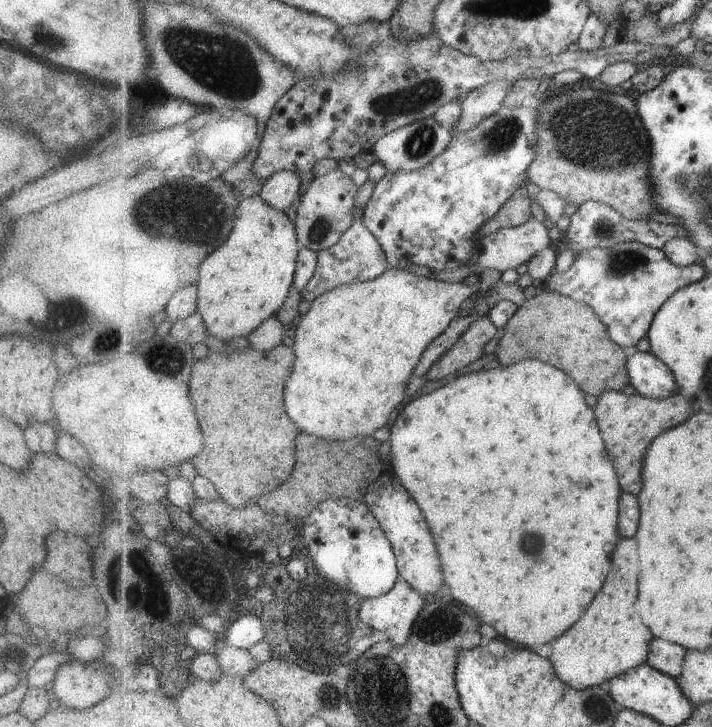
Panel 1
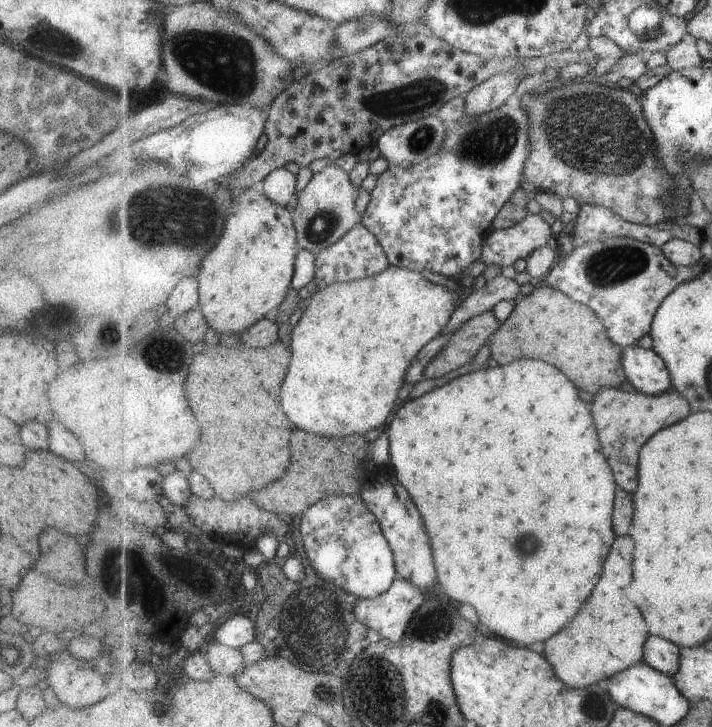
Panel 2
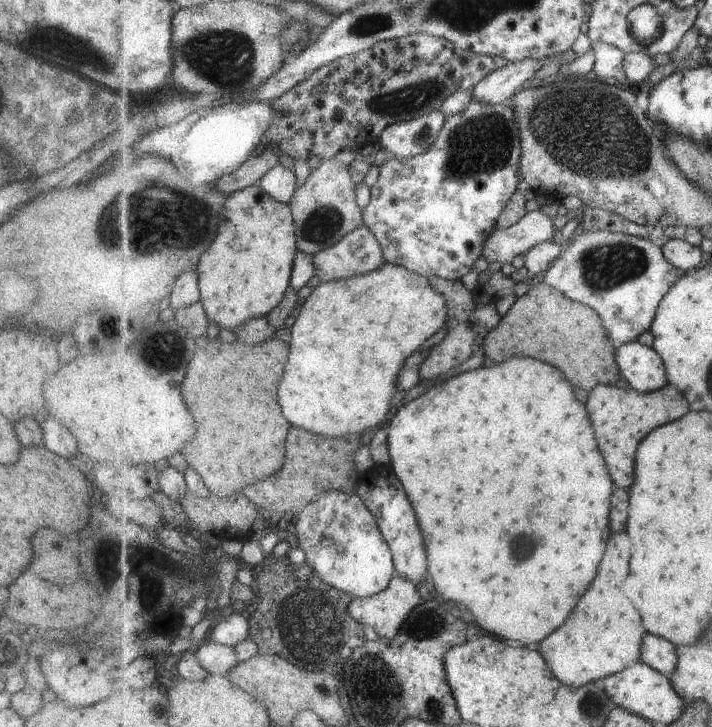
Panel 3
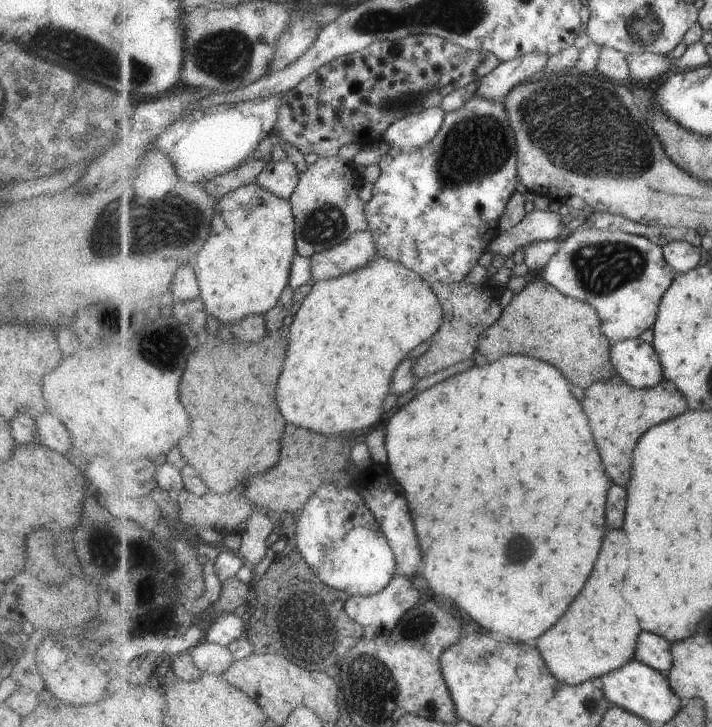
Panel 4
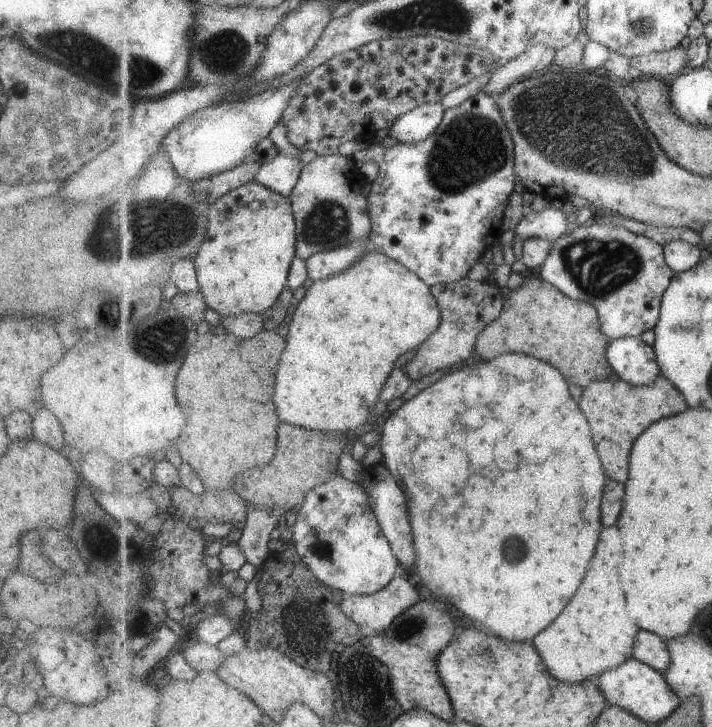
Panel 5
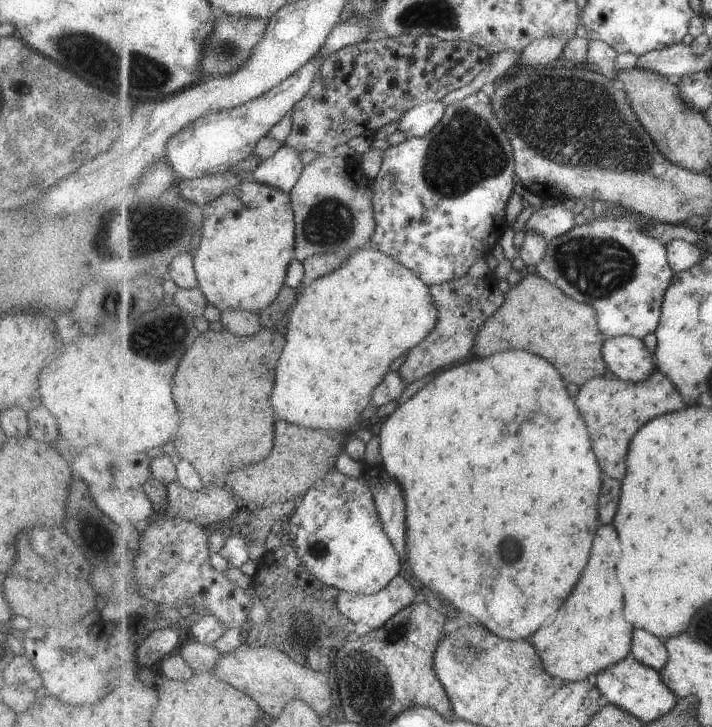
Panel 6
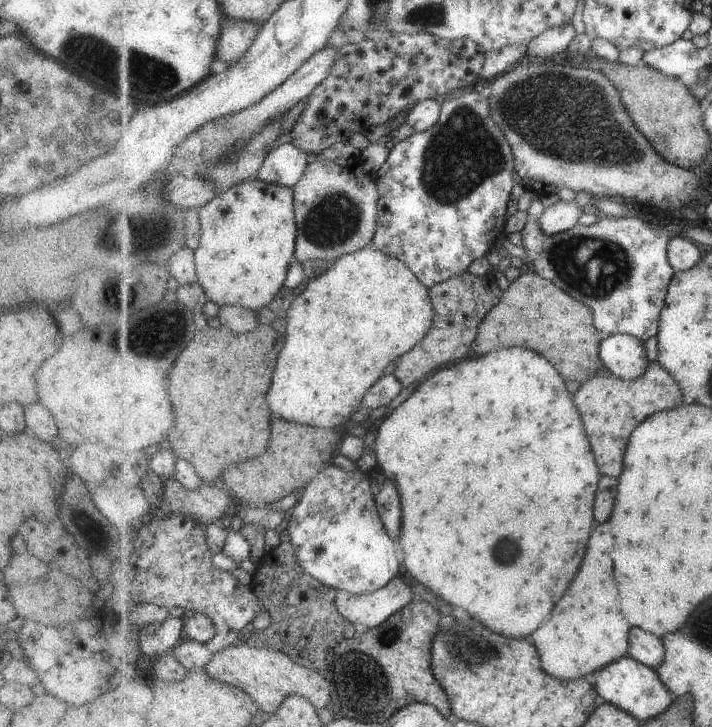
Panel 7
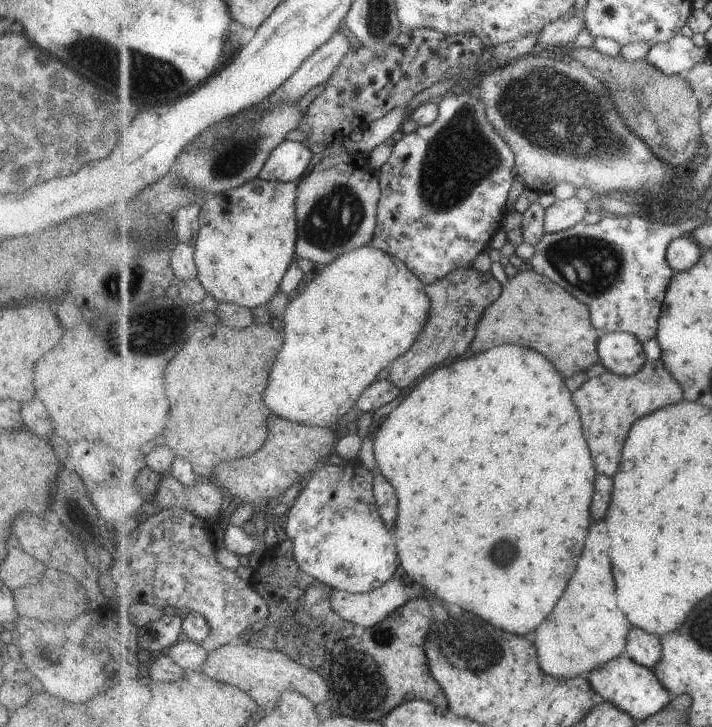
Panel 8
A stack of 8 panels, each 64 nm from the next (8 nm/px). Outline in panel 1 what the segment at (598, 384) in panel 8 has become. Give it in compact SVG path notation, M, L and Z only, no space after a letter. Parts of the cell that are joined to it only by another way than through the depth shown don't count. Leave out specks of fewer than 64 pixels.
M605 391L595 408L595 414L599 418L599 426L603 428L603 436L607 440L607 448L611 458L615 460L621 484L625 492L641 494L643 492L643 460L647 454L647 448L654 440L665 431L679 426L691 414L695 413L693 405L681 394L666 399L654 399L638 392L635 395L627 395L622 391Z

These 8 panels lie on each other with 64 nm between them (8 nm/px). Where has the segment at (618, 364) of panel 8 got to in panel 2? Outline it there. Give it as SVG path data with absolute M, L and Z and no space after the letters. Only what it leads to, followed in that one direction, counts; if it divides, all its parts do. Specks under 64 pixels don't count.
M625 347L622 363L629 382L643 394L663 394L674 386L666 361L653 348Z

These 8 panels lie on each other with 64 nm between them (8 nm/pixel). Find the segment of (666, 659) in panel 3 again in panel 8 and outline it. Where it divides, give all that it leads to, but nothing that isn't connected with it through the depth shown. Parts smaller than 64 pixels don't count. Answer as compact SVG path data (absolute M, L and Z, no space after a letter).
M631 628L625 654L635 662L653 669L663 656L663 645L660 637L641 628Z

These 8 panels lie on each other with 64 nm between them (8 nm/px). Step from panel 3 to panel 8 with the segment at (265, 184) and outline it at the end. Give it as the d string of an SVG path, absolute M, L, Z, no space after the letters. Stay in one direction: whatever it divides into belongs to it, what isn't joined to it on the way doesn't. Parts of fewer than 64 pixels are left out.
M287 140L275 148L259 174L267 181L300 182L311 170L313 152L304 143Z

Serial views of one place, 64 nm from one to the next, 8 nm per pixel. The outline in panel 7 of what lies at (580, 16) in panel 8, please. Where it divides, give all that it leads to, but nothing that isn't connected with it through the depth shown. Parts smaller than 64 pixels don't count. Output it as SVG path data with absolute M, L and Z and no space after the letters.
M573 24L565 27L553 27L546 30L542 35L535 37L528 44L525 60L539 59L541 61L549 61L563 50L568 50L571 41L577 36Z

